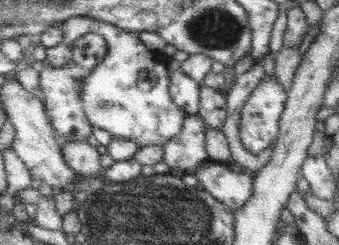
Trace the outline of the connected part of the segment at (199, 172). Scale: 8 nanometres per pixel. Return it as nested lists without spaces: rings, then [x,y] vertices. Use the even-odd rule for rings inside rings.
[[[203,162],[190,172],[201,183],[203,191],[232,213],[244,206],[252,195],[252,178],[244,173],[233,172],[215,162]]]

